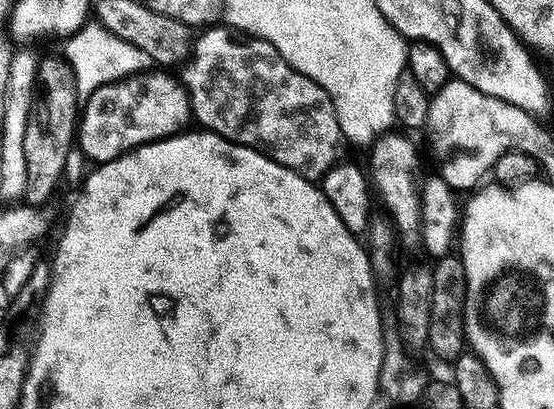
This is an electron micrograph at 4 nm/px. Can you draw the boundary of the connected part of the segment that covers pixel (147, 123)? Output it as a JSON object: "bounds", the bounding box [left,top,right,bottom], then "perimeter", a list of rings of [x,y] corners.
{"bounds":[76,71,192,163],"perimeter":[[[147,71],[145,73],[138,73],[135,77],[126,77],[123,81],[115,81],[113,85],[105,85],[96,91],[92,91],[90,97],[85,98],[84,104],[80,109],[80,120],[76,126],[76,145],[88,160],[94,161],[90,163],[101,163],[104,161],[114,161],[122,153],[130,153],[133,149],[139,149],[141,145],[149,145],[151,141],[160,141],[164,137],[175,136],[187,128],[186,124],[191,124],[192,114],[190,111],[190,97],[186,94],[186,89],[183,88],[181,82],[174,76],[169,77],[169,72],[166,71]]]}

